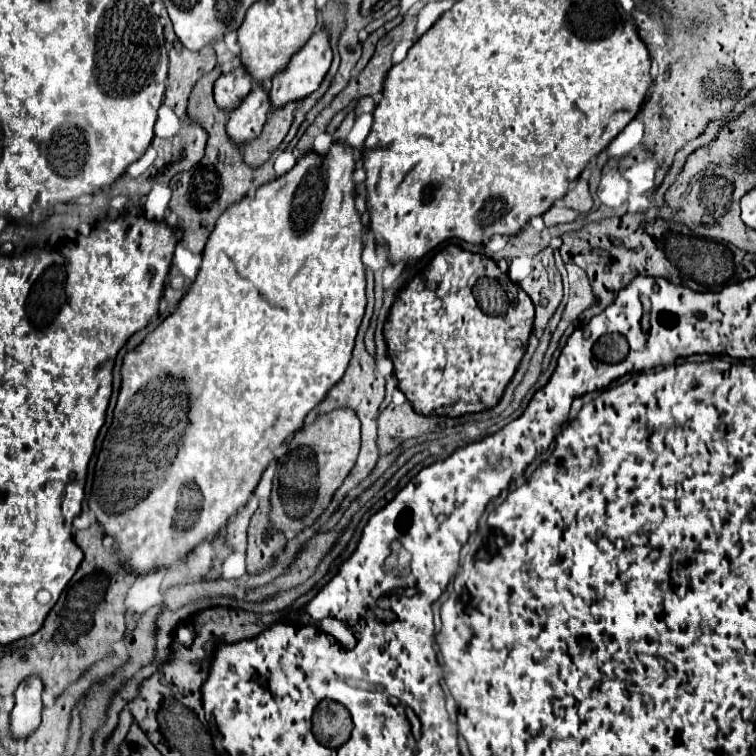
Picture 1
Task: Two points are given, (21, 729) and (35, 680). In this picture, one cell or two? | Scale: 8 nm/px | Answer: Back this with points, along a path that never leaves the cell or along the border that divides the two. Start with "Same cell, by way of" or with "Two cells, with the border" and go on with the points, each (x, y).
Same cell, by way of (28, 705)

